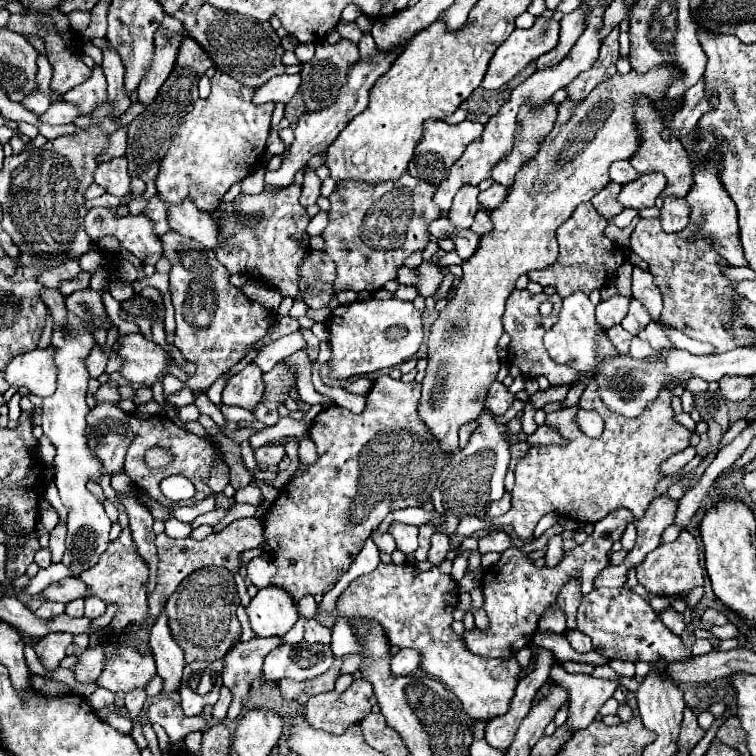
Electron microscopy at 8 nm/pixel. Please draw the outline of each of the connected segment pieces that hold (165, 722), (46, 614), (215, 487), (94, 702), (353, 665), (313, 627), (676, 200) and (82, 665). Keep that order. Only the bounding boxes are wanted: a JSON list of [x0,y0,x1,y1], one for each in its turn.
[[145,697,207,743],[35,601,65,619],[209,463,229,493],[86,687,115,711],[341,654,363,675],[305,619,331,645],[661,197,691,233],[73,647,107,683]]

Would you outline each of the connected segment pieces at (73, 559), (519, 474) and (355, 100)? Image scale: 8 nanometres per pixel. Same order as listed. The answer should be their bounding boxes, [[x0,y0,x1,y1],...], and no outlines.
[[41,313,111,577],[450,377,691,550],[265,53,399,187]]

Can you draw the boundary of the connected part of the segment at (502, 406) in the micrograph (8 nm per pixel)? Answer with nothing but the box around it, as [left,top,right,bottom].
[485,381,515,415]

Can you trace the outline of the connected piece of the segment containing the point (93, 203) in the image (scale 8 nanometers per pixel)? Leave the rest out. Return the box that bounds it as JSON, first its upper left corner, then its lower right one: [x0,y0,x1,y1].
[85,193,121,207]

